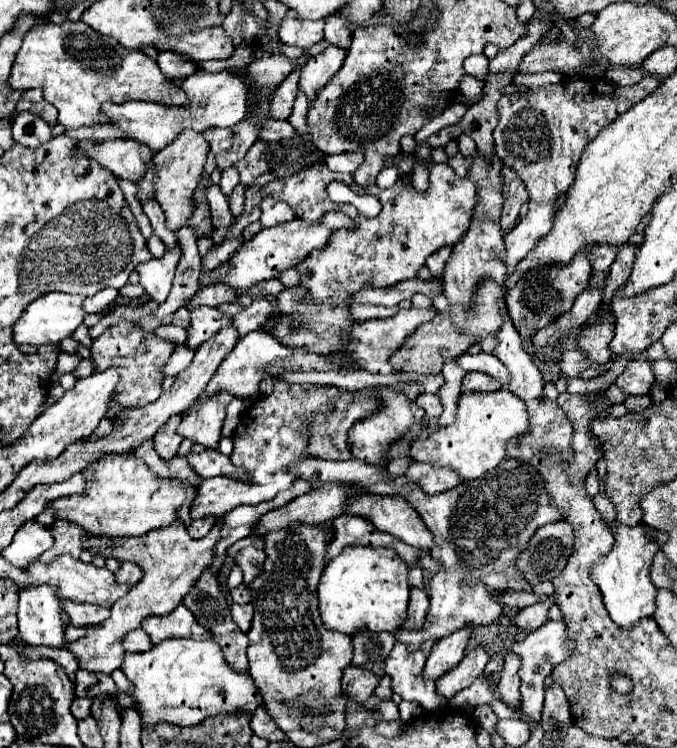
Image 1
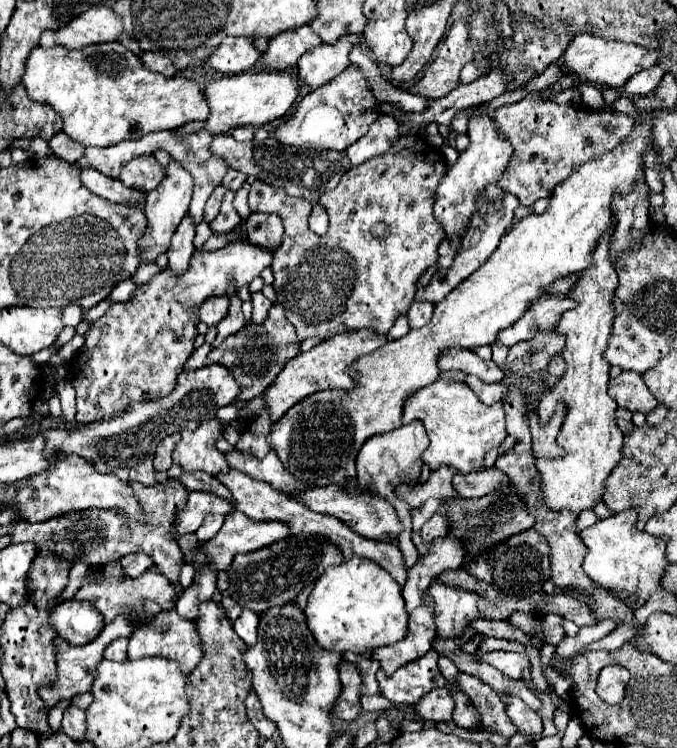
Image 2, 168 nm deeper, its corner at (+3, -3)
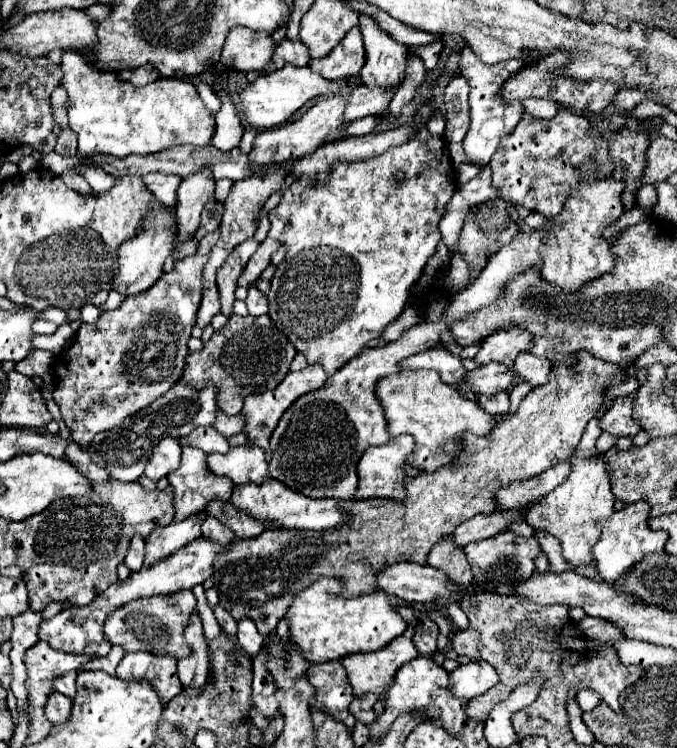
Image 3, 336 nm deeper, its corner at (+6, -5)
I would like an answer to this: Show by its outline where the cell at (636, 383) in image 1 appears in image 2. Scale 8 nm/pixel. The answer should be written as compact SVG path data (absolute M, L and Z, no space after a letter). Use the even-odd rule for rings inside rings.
M621 371L619 377L609 381L609 393L619 403L619 407L625 407L629 411L643 411L649 413L657 407L657 399L653 393L649 393L641 373L635 371Z

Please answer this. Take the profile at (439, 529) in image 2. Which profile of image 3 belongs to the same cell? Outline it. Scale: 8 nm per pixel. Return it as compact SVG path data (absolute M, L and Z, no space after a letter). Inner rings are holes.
M578 351L576 361L576 375L572 375L568 367L554 367L548 383L534 387L522 399L516 413L496 423L492 435L464 435L464 451L460 451L460 459L456 459L452 467L440 467L434 473L421 471L416 477L406 477L404 487L408 491L408 497L402 503L386 499L342 501L339 507L345 512L350 512L350 522L344 523L344 527L332 527L324 531L266 529L254 539L240 539L240 543L232 543L232 547L228 547L228 555L220 555L220 559L216 559L214 587L218 591L220 605L230 611L236 621L246 617L252 619L258 631L266 637L276 631L278 621L286 615L296 591L310 587L318 577L336 577L344 583L342 597L358 597L380 589L376 583L376 575L384 567L388 567L388 563L414 561L426 565L428 551L440 539L450 535L460 523L472 519L478 513L488 515L498 509L496 501L492 499L492 491L496 491L496 487L506 487L512 481L530 479L550 469L552 461L568 459L568 455L572 455L572 451L578 447L586 423L602 407L606 389L628 381L628 375L624 373L626 367L604 363L602 359L592 357L588 351Z

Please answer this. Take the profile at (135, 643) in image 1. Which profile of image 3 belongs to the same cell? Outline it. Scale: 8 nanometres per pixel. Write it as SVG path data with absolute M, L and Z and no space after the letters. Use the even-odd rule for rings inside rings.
M112 647L112 651L106 655L106 657L94 657L90 659L84 667L80 667L80 671L104 671L108 675L114 675L114 669L116 665L120 663L120 659L124 657L124 649L120 647Z

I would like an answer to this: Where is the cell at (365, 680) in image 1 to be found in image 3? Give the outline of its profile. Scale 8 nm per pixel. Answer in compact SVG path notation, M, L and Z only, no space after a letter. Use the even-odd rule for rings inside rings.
M340 661L310 663L310 667L306 669L306 679L316 689L310 705L323 708L328 715L342 721L352 731L356 723L356 719L350 717L348 711L348 705L352 703L352 687Z

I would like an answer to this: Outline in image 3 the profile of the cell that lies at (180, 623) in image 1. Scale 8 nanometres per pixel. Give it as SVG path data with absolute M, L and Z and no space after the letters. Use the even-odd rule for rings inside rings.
M126 653L116 667L116 677L124 681L140 679L148 683L160 695L160 703L164 707L182 691L176 673L176 661L172 657L160 657L152 653Z

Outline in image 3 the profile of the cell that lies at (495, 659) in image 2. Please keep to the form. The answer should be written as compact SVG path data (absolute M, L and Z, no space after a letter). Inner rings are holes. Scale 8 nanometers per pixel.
M472 661L468 665L460 665L450 673L450 687L452 695L458 699L472 699L482 695L492 685L498 683L496 669L486 661Z

